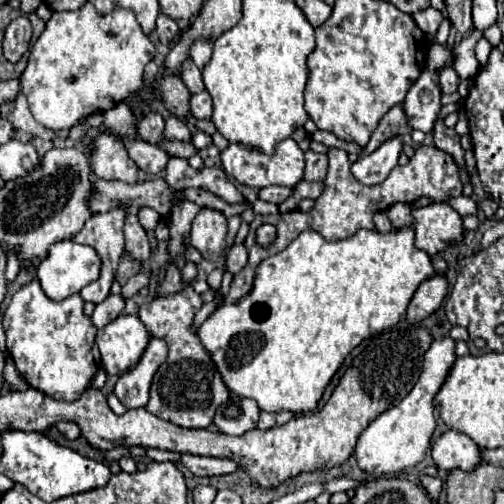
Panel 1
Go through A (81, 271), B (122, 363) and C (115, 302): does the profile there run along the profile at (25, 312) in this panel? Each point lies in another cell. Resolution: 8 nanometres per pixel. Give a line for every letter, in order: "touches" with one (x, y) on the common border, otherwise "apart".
A: touches (48, 295)
B: touches (98, 347)
C: touches (92, 323)

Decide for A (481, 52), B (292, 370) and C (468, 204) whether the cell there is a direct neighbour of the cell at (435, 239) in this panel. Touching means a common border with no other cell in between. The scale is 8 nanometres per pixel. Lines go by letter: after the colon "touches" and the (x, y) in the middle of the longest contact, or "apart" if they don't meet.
A: apart
B: touches (416, 244)
C: touches (454, 209)

